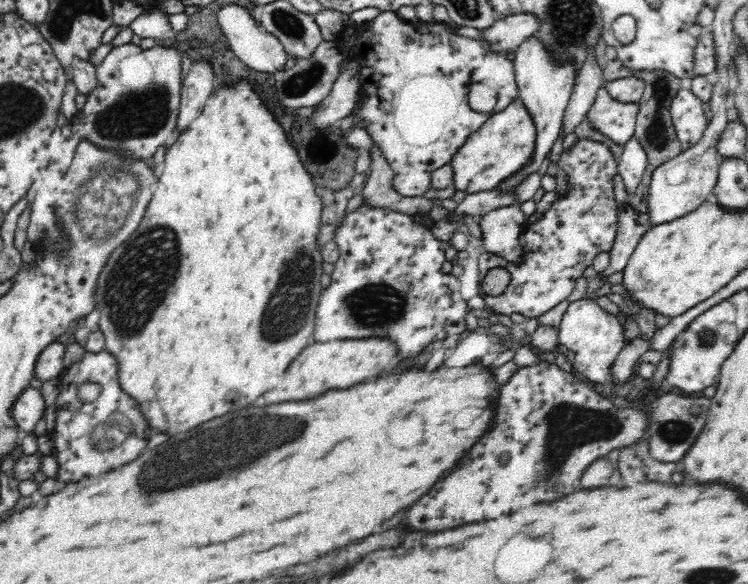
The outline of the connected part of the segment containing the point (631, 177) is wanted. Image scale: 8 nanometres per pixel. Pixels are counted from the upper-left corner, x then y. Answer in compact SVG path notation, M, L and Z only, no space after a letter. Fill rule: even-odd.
M630 138L623 147L622 156L616 160L616 172L622 177L624 193L629 198L636 193L646 165L646 153L635 138Z

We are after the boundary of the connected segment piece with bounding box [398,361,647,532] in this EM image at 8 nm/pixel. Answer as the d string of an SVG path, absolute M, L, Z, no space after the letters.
M536 361L518 367L497 390L496 410L490 428L484 430L472 450L462 454L460 462L456 462L456 466L444 474L440 482L434 482L434 492L428 490L428 494L420 496L418 502L398 514L398 524L406 530L432 532L512 514L522 506L532 506L544 500L560 500L566 494L558 492L572 492L580 486L578 482L592 461L606 457L611 450L645 438L646 425L647 414L641 406L632 405L620 410L612 401L596 393L595 388L590 388L556 362Z

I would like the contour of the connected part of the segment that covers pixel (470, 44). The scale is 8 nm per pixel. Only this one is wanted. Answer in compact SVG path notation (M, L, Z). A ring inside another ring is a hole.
M382 11L378 16L369 21L364 21L361 25L355 25L354 22L348 21L342 30L336 35L334 39L337 43L339 53L343 55L343 61L339 64L339 72L342 73L346 70L346 64L350 62L357 62L357 81L359 82L360 90L352 107L351 113L352 120L355 125L353 127L362 128L365 130L372 139L375 147L378 148L380 154L385 158L385 161L390 165L390 168L400 174L400 172L410 172L410 170L420 170L420 172L432 172L441 166L449 164L452 155L456 154L456 151L467 141L468 135L478 130L493 114L498 114L501 110L504 110L509 104L512 104L514 100L519 98L519 88L517 87L515 68L513 67L513 60L508 58L504 54L496 54L490 50L485 50L482 47L480 41L476 41L472 38L458 37L452 31L450 25L438 21L404 21L402 17L394 11ZM476 82L484 82L488 84L490 88L496 90L496 96L498 96L498 102L494 105L492 112L476 112L470 107L468 102L468 93L470 92L470 86L476 84Z

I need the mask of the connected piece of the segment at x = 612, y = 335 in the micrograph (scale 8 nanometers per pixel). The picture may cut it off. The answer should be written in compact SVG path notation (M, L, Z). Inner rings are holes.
M583 297L571 302L564 313L557 333L557 344L574 352L573 365L580 374L592 382L600 384L615 383L612 366L616 364L618 354L629 342L618 317L614 317L598 305L596 299Z

